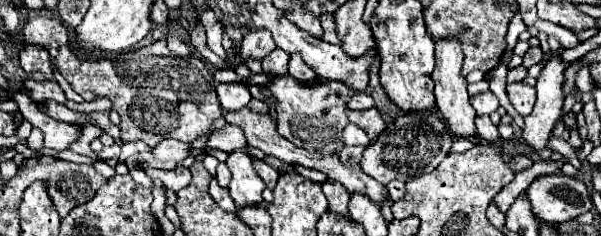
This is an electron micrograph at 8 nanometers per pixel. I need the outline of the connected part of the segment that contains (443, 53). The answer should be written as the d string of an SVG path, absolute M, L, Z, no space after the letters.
M438 39L436 41L436 65L434 65L434 71L432 71L432 79L436 83L436 105L440 109L440 113L444 115L444 119L448 121L450 125L450 133L456 135L456 137L464 137L464 139L472 139L474 143L478 143L478 133L476 133L476 127L474 127L474 109L470 107L470 95L466 91L466 77L460 75L462 71L462 61L464 61L464 53L462 53L462 45L458 39Z

